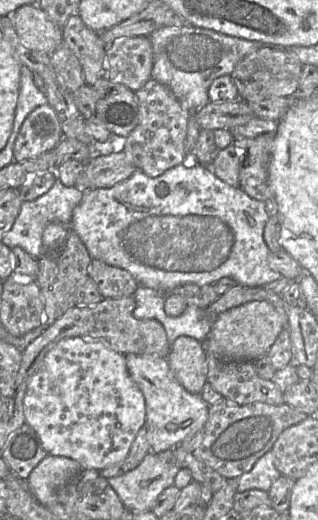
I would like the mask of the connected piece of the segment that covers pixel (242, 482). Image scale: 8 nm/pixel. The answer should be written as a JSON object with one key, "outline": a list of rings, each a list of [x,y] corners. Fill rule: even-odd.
{"outline":[[[270,450],[264,454],[253,468],[238,478],[237,492],[259,489],[268,492],[272,483],[281,476],[274,466],[274,453]]]}

